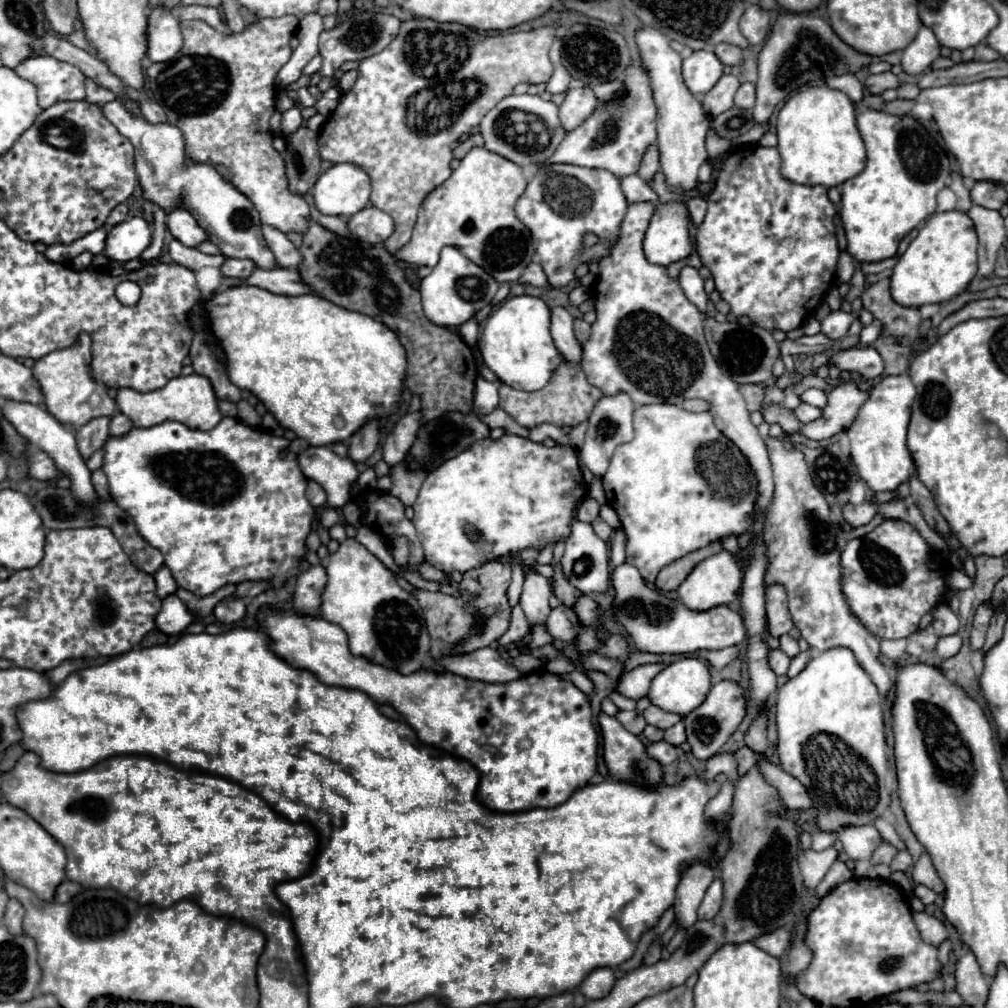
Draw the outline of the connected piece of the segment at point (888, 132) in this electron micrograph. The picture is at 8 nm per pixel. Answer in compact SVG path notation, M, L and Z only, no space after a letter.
M855 103L855 115L857 115L857 129L861 133L861 139L865 141L865 147L867 147L867 165L865 169L853 177L853 179L847 179L843 185L841 185L841 209L839 209L839 215L841 215L841 221L843 221L843 229L845 229L845 235L847 235L847 251L857 259L857 261L883 261L883 259L889 259L895 255L897 251L897 245L899 241L909 233L913 231L919 223L923 223L929 215L935 213L937 209L937 193L947 185L947 179L949 179L949 157L945 153L945 149L929 135L929 131L913 117L899 117L899 115L889 115L889 113L883 113L883 111L877 111L877 109L871 109L871 107L861 107L859 103Z

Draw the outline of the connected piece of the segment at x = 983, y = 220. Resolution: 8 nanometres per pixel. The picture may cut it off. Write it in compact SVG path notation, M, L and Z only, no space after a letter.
M973 205L967 213L975 225L979 237L979 271L977 277L989 277L995 269L997 251L1007 239L1007 231L1003 227L1003 217L999 211L991 211L979 205Z

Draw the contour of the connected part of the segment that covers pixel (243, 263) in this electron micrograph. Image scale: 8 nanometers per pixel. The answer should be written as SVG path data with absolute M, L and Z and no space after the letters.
M225 259L225 265L219 267L223 277L249 277L251 271L255 269L255 265L249 259Z

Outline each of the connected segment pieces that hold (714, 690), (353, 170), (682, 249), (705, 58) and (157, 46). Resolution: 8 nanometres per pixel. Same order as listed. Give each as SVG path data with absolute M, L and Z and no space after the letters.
M719 681L719 683L715 683L711 687L707 699L697 709L693 709L687 717L683 717L685 727L687 727L687 741L691 745L693 755L697 759L709 759L715 753L719 753L721 747L727 743L727 739L741 725L745 713L747 713L745 689L735 681Z
M353 163L331 165L313 185L315 207L325 215L351 217L369 205L371 181Z
M683 201L659 203L643 239L645 257L655 265L687 259L693 251L689 239L689 213Z
M693 51L683 59L683 79L693 95L705 95L723 75L723 63L713 51Z
M153 7L147 21L147 57L153 63L171 61L183 45L179 19L167 7Z

